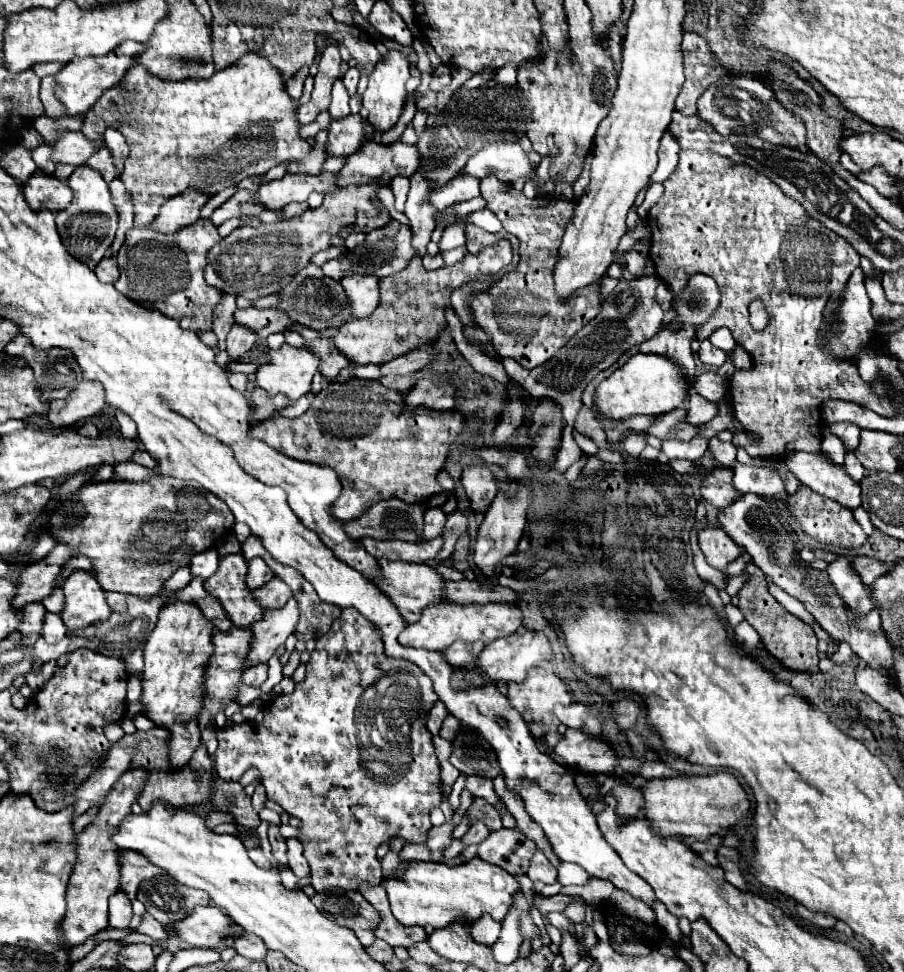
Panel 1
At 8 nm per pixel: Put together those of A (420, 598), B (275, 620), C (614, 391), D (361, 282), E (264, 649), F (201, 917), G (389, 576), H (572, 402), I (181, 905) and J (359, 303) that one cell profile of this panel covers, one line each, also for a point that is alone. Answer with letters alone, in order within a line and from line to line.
A G
B E
C
D J
F
H
I

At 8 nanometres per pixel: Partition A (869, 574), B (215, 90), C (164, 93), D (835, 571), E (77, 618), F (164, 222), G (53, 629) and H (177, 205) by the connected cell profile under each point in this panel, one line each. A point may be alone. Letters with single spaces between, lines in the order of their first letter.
A
B C
D
E
F H
G

